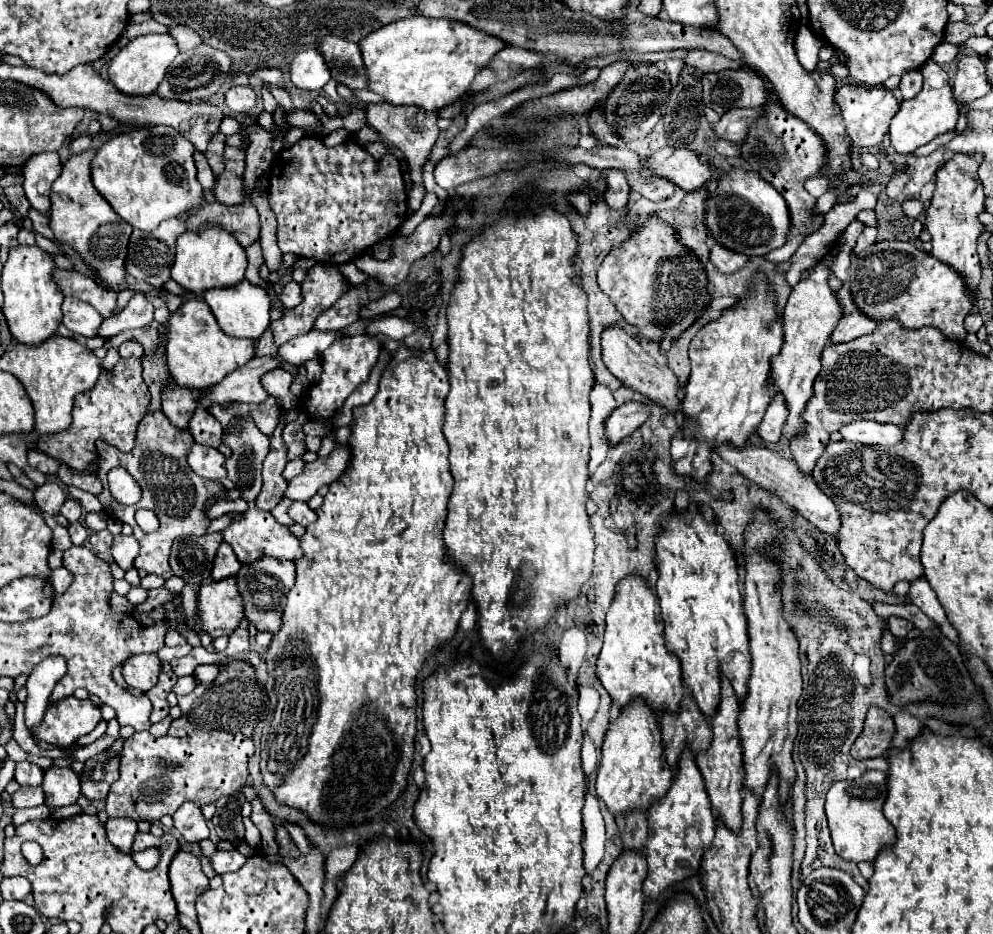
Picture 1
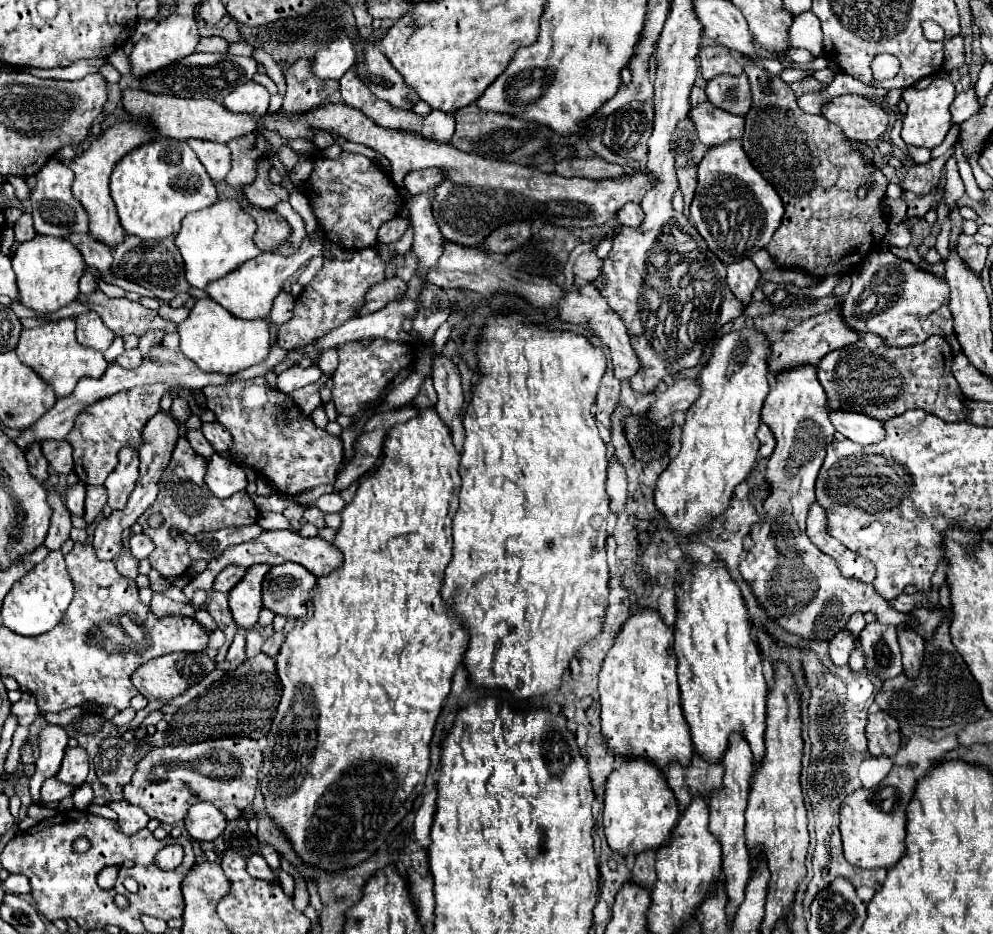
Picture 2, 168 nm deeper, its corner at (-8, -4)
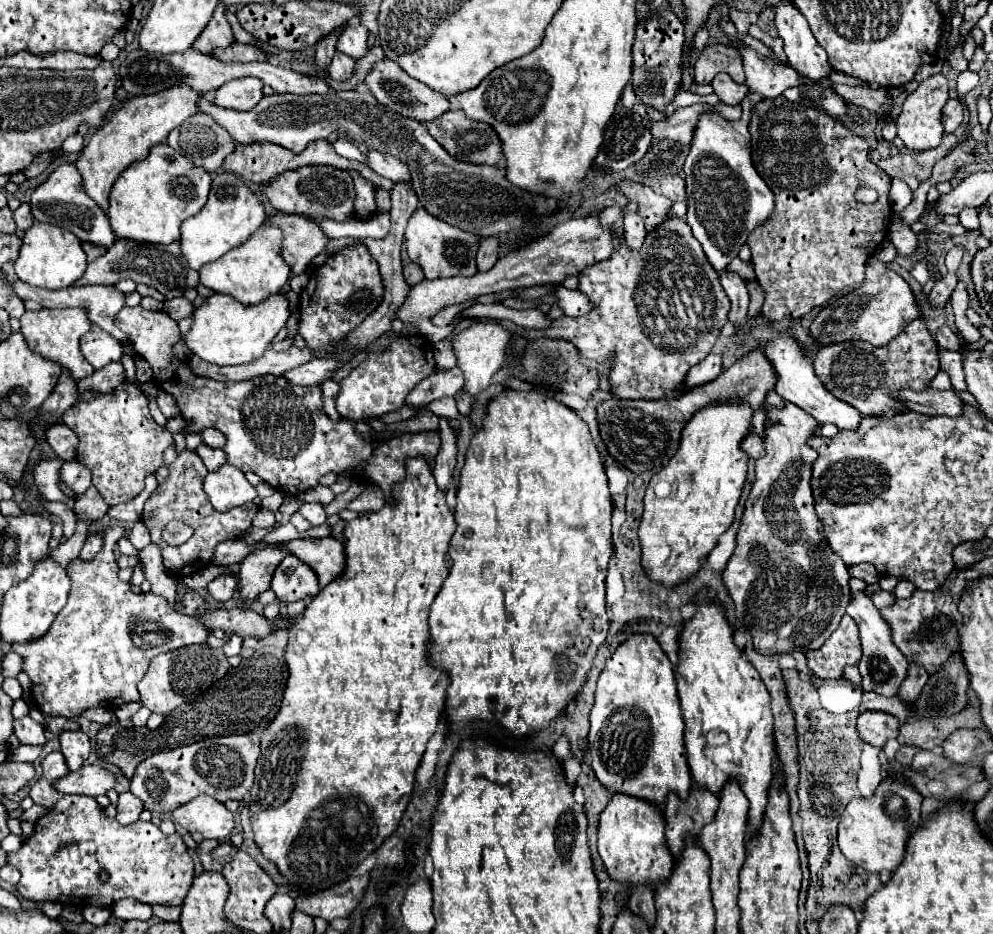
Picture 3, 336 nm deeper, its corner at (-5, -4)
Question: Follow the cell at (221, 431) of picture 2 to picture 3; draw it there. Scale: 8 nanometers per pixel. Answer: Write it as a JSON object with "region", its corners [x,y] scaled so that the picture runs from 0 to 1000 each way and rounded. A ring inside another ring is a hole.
{"region":[[[204,459],[202,468],[204,468],[204,474],[210,479],[225,479],[227,476],[227,468],[225,468],[225,464],[221,464],[221,459]]]}

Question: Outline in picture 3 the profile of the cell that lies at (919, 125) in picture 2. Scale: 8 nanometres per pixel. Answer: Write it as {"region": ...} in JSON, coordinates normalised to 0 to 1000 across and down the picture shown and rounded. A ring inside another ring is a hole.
{"region":[[[944,78],[938,80],[936,85],[932,85],[930,89],[925,89],[923,97],[913,102],[909,117],[903,125],[903,145],[905,149],[911,153],[913,160],[919,162],[934,162],[940,157],[946,157],[948,149],[950,149],[950,132],[948,132],[948,117],[956,106],[956,87]]]}

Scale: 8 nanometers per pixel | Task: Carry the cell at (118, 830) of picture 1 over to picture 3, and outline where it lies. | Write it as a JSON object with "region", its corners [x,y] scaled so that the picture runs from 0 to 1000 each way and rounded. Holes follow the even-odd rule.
{"region":[[[120,849],[120,860],[118,860],[118,879],[122,883],[132,883],[140,877],[144,868],[144,858],[138,855],[134,849]]]}

